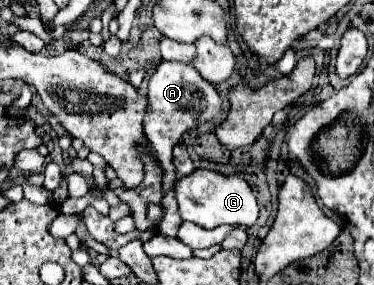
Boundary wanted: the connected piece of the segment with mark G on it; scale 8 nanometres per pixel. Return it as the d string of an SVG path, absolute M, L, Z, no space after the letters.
M196 169L194 173L176 181L174 193L176 193L180 217L184 221L202 225L204 229L216 229L222 223L252 227L260 213L260 207L256 203L256 195L254 195L252 187L242 177L236 177L236 175L224 177L216 171Z

